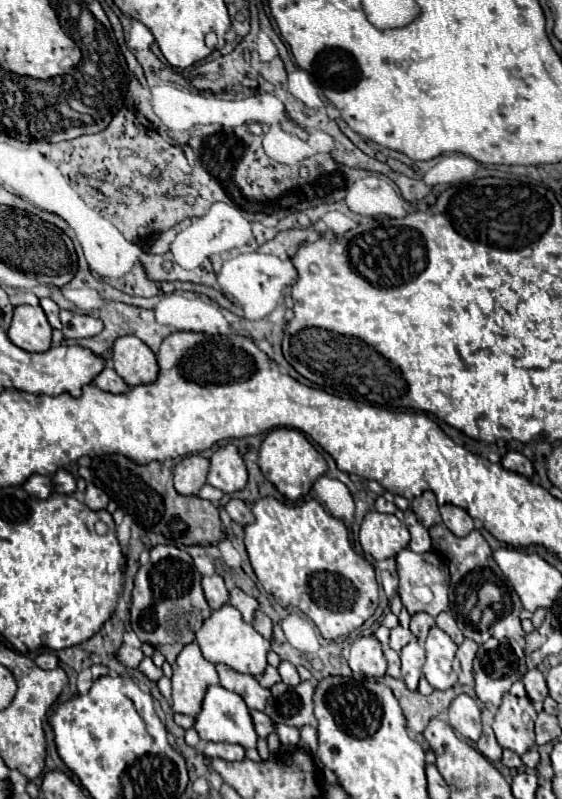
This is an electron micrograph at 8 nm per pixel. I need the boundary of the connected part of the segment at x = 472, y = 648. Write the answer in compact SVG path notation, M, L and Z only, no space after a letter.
M466 638L466 640L460 644L458 652L456 652L454 670L456 670L458 680L460 680L462 684L468 684L468 686L474 684L474 678L472 678L472 660L474 660L478 648L480 648L480 646L478 646L474 640Z

